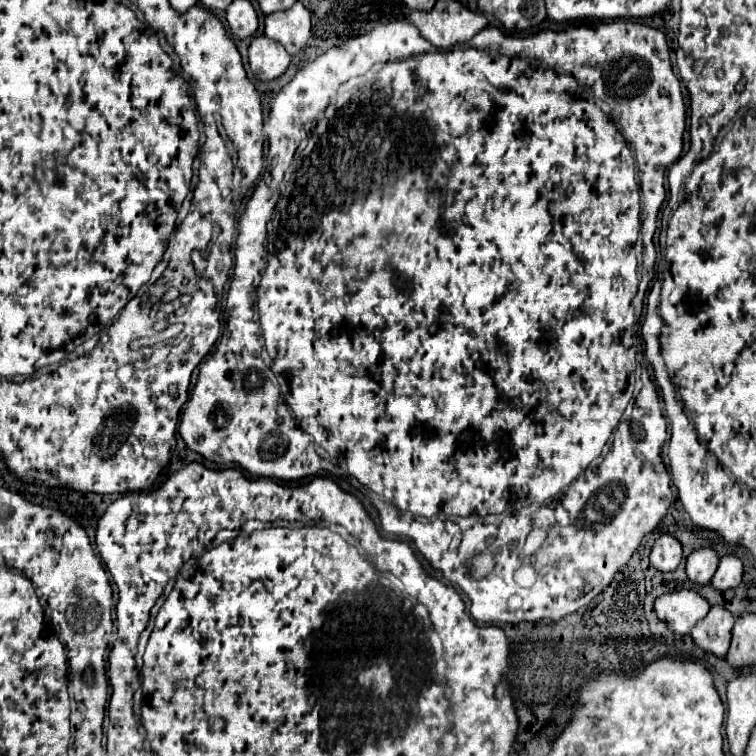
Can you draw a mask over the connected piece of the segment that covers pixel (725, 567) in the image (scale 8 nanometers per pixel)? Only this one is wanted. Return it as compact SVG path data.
M726 555L720 559L720 565L712 577L712 587L726 591L736 587L742 581L742 561L736 555Z

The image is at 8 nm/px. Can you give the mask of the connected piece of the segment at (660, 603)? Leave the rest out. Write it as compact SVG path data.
M682 587L680 591L672 591L660 595L656 599L656 613L666 625L680 635L690 633L690 629L708 613L708 601L692 589Z

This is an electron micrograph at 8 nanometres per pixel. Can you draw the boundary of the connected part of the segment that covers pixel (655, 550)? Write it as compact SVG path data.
M660 535L650 551L650 563L658 571L674 571L682 559L682 545L672 535Z

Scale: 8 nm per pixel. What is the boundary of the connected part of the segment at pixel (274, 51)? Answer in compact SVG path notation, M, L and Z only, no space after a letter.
M258 35L252 39L248 55L250 55L250 69L260 81L272 81L280 77L290 65L290 55L282 47L282 43L266 39L266 35Z

